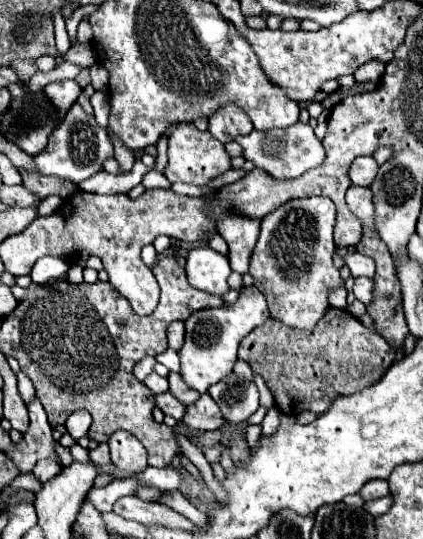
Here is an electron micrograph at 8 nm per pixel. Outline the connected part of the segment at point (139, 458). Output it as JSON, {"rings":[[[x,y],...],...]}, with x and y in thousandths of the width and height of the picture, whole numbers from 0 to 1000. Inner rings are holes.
{"rings":[[[274,800],[255,814],[255,826],[260,826],[265,859],[284,874],[307,878],[317,885],[331,885],[336,874],[350,866],[350,859],[345,859],[345,833],[312,803]]]}

